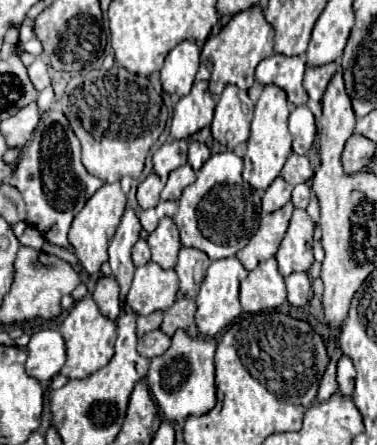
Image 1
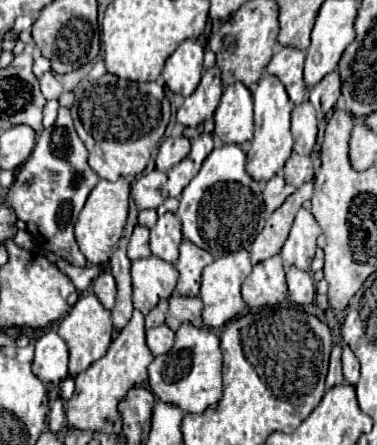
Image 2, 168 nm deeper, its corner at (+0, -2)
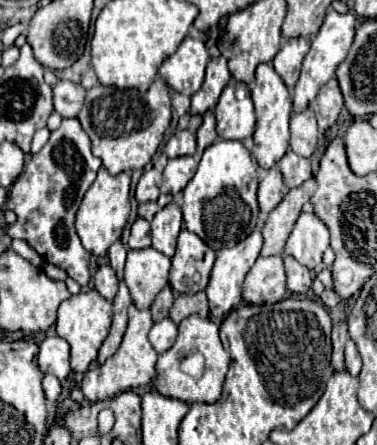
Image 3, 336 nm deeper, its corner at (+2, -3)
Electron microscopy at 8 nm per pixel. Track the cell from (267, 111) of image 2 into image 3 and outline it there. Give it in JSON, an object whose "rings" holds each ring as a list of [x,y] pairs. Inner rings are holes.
{"rings":[[[261,63],[257,67],[251,97],[253,97],[253,105],[255,105],[255,115],[257,115],[257,127],[255,127],[255,135],[253,135],[255,147],[251,149],[251,155],[259,163],[259,167],[271,169],[279,163],[279,159],[289,149],[289,113],[291,113],[291,99],[289,99],[287,87],[285,87],[283,79],[275,73],[271,63]]]}

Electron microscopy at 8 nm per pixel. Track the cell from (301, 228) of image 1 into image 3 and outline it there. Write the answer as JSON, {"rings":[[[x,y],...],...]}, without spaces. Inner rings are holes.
{"rings":[[[301,213],[285,245],[285,255],[295,257],[303,267],[313,269],[321,263],[323,251],[329,247],[327,227],[313,215]]]}

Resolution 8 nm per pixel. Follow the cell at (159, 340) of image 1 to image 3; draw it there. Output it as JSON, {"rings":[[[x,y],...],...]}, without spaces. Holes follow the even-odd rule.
{"rings":[[[167,317],[161,323],[155,323],[149,331],[149,343],[157,353],[165,353],[167,349],[173,347],[177,339],[177,325]]]}

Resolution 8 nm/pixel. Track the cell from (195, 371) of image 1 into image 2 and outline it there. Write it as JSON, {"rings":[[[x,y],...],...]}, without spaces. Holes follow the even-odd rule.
{"rings":[[[183,322],[177,330],[175,346],[149,364],[149,388],[159,400],[175,404],[185,412],[203,412],[223,396],[221,372],[223,354],[219,336],[209,328],[195,328],[191,322]]]}

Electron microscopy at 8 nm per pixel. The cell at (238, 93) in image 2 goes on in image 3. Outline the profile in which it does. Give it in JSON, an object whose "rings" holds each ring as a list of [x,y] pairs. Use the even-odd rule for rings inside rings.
{"rings":[[[229,81],[215,107],[217,133],[221,139],[243,141],[255,131],[255,113],[249,87],[241,81]]]}

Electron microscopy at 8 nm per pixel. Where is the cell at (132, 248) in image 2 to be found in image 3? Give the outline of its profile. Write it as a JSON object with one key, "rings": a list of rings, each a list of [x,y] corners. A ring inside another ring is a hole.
{"rings":[[[137,219],[131,227],[129,237],[129,249],[147,249],[151,247],[151,235],[149,235],[149,223],[145,219]]]}

